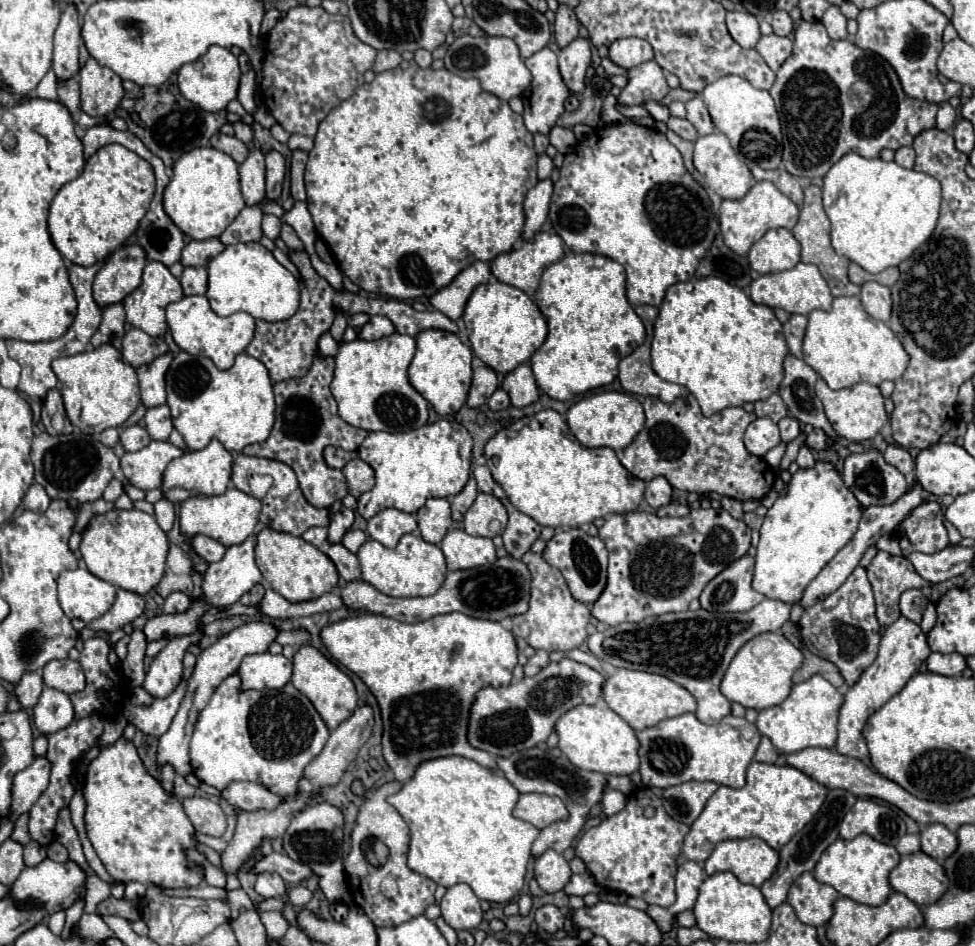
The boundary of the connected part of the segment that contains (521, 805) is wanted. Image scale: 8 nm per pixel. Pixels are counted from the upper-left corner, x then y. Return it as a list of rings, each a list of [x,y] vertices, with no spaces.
[[[521,793],[513,809],[517,819],[533,823],[537,829],[551,825],[553,821],[567,819],[567,807],[559,797],[549,797],[541,793]]]

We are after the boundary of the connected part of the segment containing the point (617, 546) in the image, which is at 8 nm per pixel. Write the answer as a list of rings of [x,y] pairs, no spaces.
[[[691,509],[691,513],[687,517],[657,517],[657,515],[651,515],[651,513],[645,513],[645,511],[631,511],[631,513],[621,513],[621,515],[611,515],[607,517],[605,525],[599,529],[599,539],[605,543],[607,551],[609,551],[609,569],[607,569],[607,583],[605,583],[605,589],[601,591],[601,597],[591,605],[591,615],[605,623],[605,625],[619,625],[619,623],[637,623],[637,621],[643,621],[645,617],[651,617],[651,615],[663,615],[663,613],[671,613],[671,611],[685,611],[689,609],[689,603],[691,599],[699,597],[703,587],[717,575],[721,573],[727,565],[731,565],[735,559],[743,557],[747,553],[747,549],[751,547],[751,529],[745,525],[745,521],[741,519],[733,519],[725,509]]]

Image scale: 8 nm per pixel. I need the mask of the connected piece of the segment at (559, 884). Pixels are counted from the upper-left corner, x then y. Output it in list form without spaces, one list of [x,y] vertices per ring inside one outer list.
[[[549,849],[535,859],[535,879],[539,887],[547,893],[555,893],[563,889],[571,877],[571,869],[561,853]]]

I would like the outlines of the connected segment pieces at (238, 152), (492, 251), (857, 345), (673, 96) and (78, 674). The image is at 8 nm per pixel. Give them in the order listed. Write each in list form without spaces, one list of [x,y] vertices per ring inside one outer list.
[[[215,133],[211,137],[211,145],[223,153],[227,153],[229,157],[233,157],[235,163],[243,163],[249,149],[243,141],[239,141],[237,137],[229,137],[229,135],[223,135],[223,133]]]
[[[409,65],[407,69],[391,69],[379,73],[371,83],[355,89],[355,93],[345,99],[337,109],[333,109],[319,125],[315,135],[315,147],[309,151],[309,161],[305,169],[307,205],[315,221],[317,235],[329,247],[337,267],[361,289],[379,293],[393,299],[417,299],[431,297],[441,287],[449,285],[453,277],[469,267],[473,261],[491,261],[499,253],[507,253],[521,239],[525,225],[523,199],[525,193],[537,183],[537,153],[533,149],[533,135],[525,129],[521,115],[513,113],[507,101],[481,89],[477,79],[463,79],[447,69],[433,71]]]
[[[837,297],[833,299],[831,311],[815,309],[809,313],[809,325],[803,341],[803,361],[813,367],[831,389],[843,389],[863,381],[871,385],[879,385],[885,379],[895,381],[903,375],[909,355],[883,321],[865,313],[859,297]]]
[[[671,89],[669,93],[667,93],[667,97],[663,97],[661,99],[661,105],[669,105],[671,101],[689,101],[689,99],[693,99],[697,93],[693,93],[693,91],[685,91],[685,89]]]
[[[71,659],[49,661],[43,669],[43,681],[45,681],[47,687],[59,689],[67,695],[85,689],[83,669],[77,661],[71,661]]]

